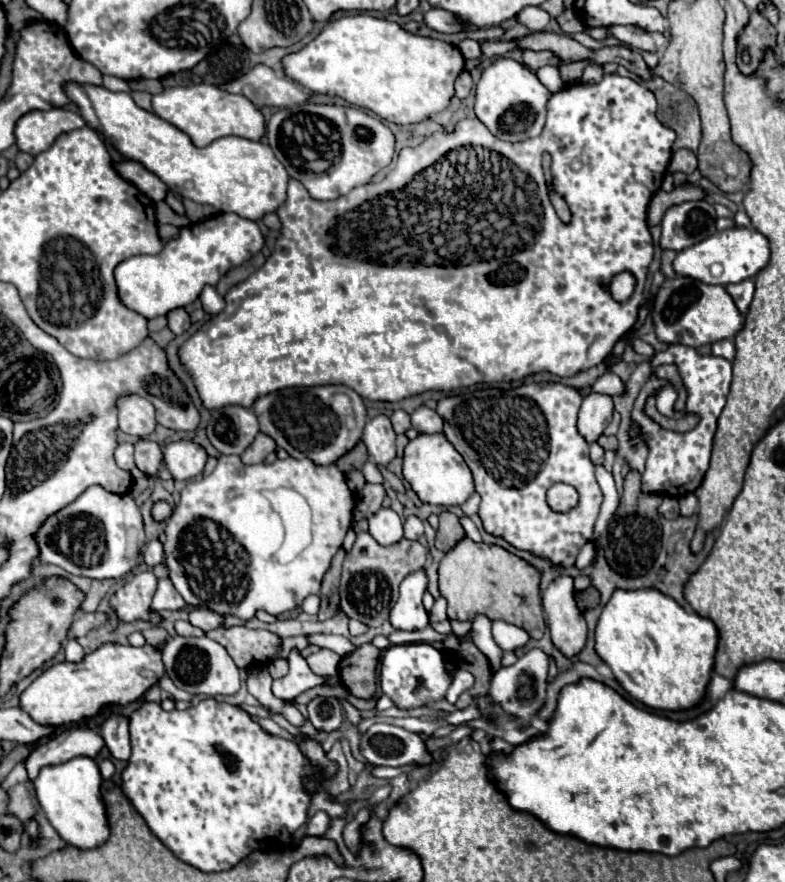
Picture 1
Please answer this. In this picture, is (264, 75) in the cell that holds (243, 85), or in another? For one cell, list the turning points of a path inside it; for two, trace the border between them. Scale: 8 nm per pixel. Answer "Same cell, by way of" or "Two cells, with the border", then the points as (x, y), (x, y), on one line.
Same cell, by way of (252, 80)

